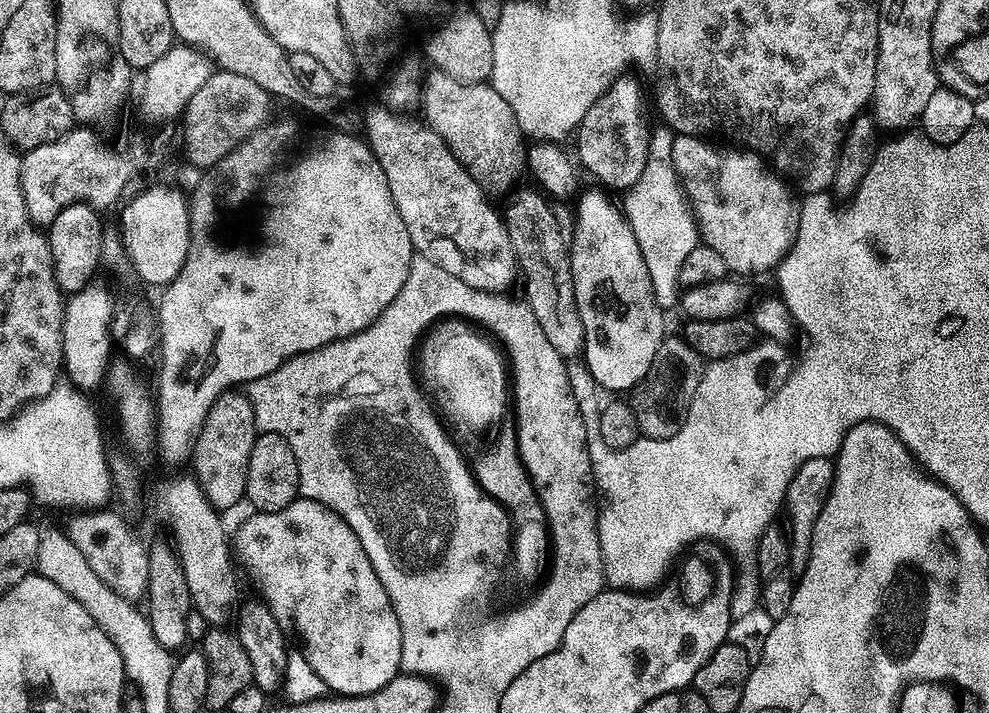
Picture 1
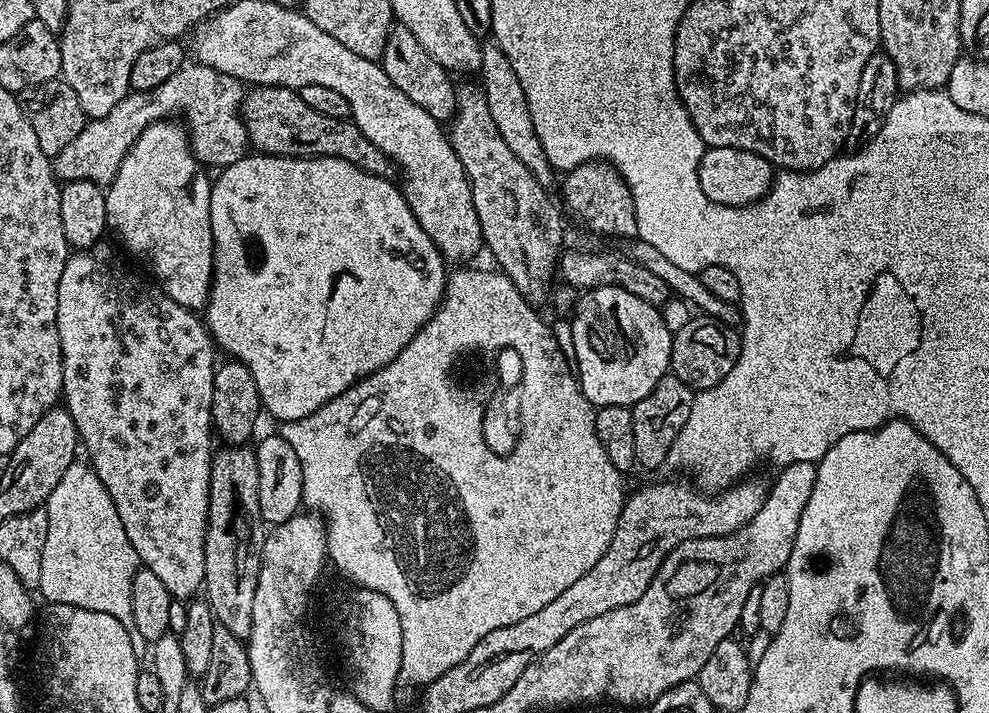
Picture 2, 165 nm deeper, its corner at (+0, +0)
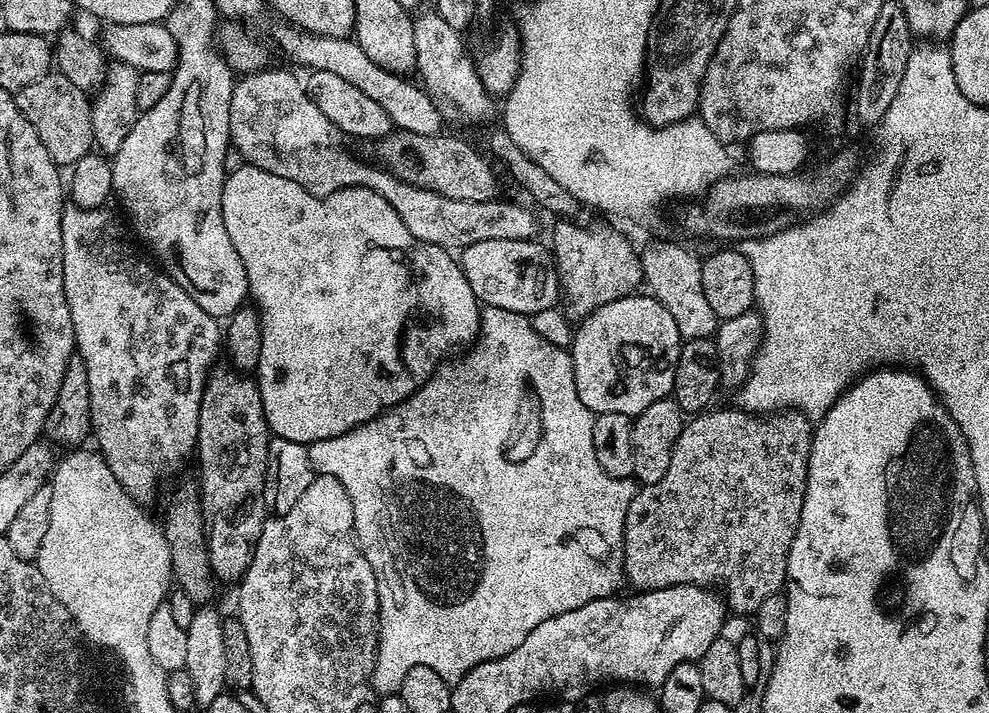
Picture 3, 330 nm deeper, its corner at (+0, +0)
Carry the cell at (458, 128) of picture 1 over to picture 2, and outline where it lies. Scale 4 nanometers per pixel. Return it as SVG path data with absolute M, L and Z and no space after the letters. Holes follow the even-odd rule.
M396 26L389 31L382 63L390 82L394 82L394 86L398 86L398 90L402 90L402 94L406 94L410 102L418 102L418 106L422 106L422 110L426 110L434 119L448 122L456 115L458 88L455 83L452 85L453 77L447 68L443 68L437 60L430 58L430 54L426 54L422 42L418 42L418 38L410 34L410 30Z

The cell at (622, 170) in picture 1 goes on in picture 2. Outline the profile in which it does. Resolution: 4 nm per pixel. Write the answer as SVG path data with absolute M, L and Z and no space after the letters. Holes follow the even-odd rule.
M597 158L580 164L563 177L564 179L564 200L572 212L577 212L586 223L600 232L609 232L612 236L624 236L632 238L636 236L636 211L634 210L634 198L630 186L626 183L620 171L612 167L603 159Z

